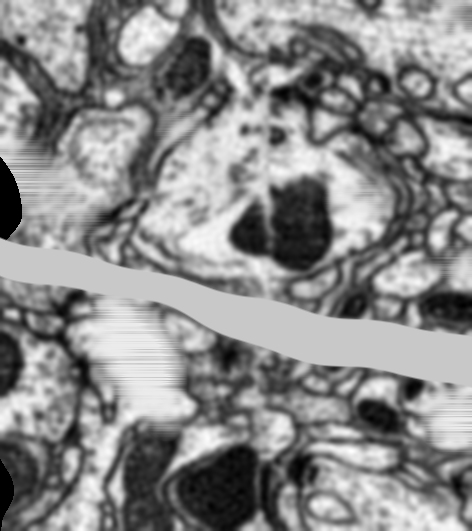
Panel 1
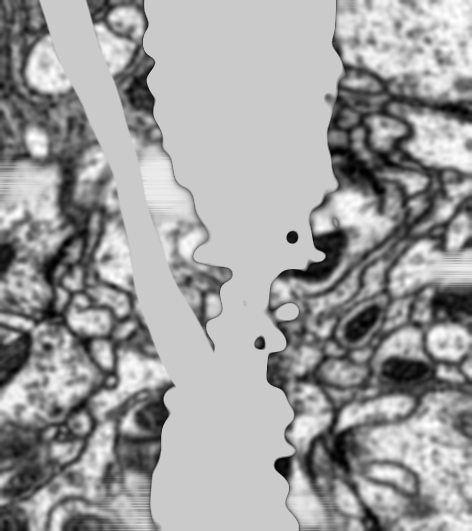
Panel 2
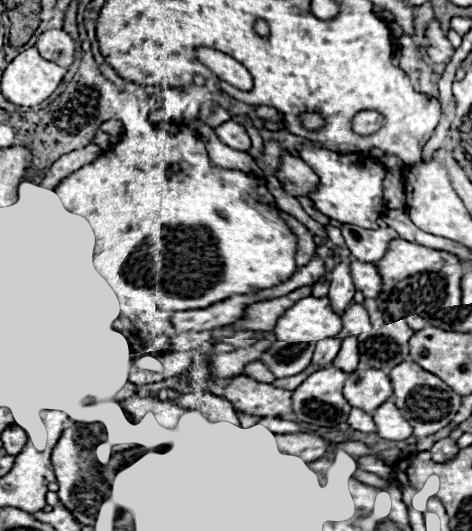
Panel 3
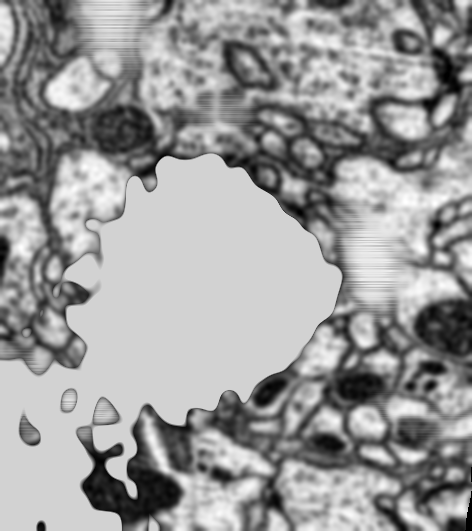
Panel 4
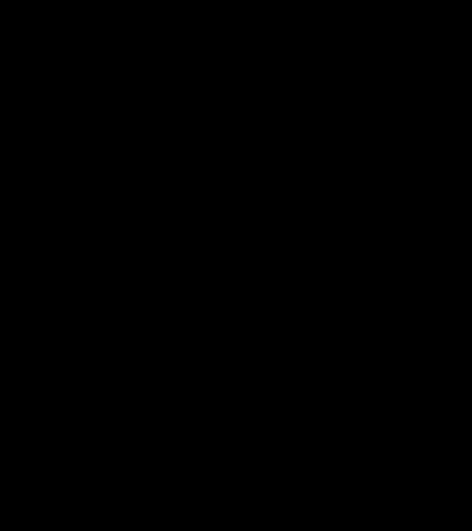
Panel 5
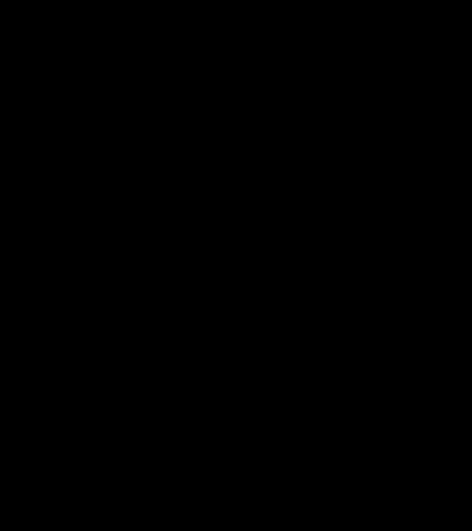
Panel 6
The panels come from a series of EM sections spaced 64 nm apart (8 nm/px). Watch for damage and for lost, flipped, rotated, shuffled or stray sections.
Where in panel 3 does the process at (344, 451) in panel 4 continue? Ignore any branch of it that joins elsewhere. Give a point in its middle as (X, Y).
(319, 399)

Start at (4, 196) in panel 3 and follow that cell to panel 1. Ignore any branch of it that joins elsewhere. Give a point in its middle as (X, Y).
(44, 231)

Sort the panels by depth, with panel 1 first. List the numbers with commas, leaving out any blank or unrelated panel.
1, 3, 2, 4

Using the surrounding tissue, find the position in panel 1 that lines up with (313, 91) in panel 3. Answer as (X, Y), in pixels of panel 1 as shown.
(422, 55)

